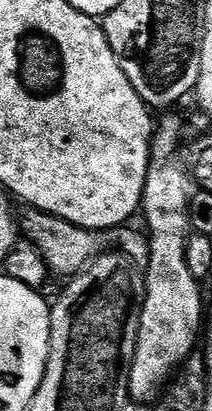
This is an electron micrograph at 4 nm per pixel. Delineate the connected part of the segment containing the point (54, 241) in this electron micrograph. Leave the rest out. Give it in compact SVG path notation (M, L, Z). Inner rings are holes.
M25 207L18 216L18 232L27 243L33 244L34 247L42 254L44 261L48 263L49 273L56 272L63 278L73 275L74 269L72 264L80 264L79 266L87 266L101 255L107 244L110 243L120 247L119 251L128 257L129 260L144 271L148 268L150 262L150 248L147 235L140 229L134 230L132 226L121 226L111 229L109 234L99 232L89 232L86 228L79 228L65 220L59 220L56 216L52 216L49 212L40 212L36 208ZM107 236L109 236L107 240Z

